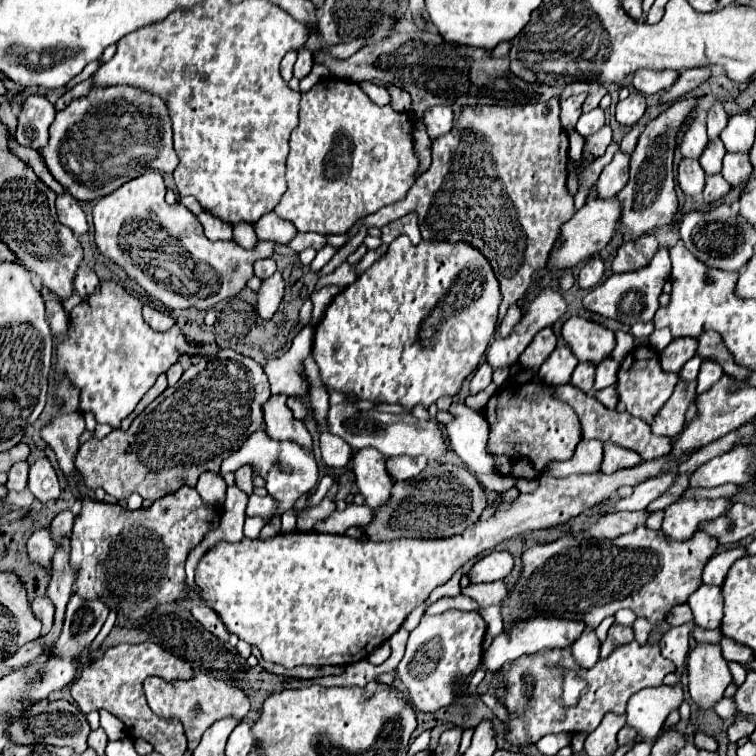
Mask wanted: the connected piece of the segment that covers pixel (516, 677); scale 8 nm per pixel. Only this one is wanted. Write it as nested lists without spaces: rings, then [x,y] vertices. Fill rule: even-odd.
[[[632,641],[628,645],[622,645],[622,647],[616,647],[616,651],[612,651],[606,659],[598,659],[598,663],[592,667],[592,669],[582,669],[578,667],[578,663],[574,661],[572,657],[572,651],[570,647],[566,649],[552,649],[552,651],[540,651],[540,653],[534,653],[534,655],[524,655],[512,663],[506,663],[496,675],[496,685],[504,687],[504,707],[508,709],[508,721],[506,721],[506,731],[504,731],[504,739],[512,745],[512,747],[526,747],[526,745],[532,745],[536,743],[538,739],[542,739],[544,735],[548,733],[578,733],[578,731],[586,731],[590,733],[592,729],[596,729],[602,721],[602,717],[612,711],[612,713],[624,713],[626,711],[626,703],[628,699],[638,693],[640,689],[646,689],[646,687],[658,687],[662,685],[662,679],[668,675],[668,673],[674,673],[674,663],[664,659],[660,655],[660,647],[658,645],[638,645],[638,641]],[[564,671],[576,671],[580,677],[584,677],[588,681],[588,687],[586,687],[586,693],[580,697],[580,703],[576,707],[562,707],[560,703],[560,691],[562,691],[562,673]]]

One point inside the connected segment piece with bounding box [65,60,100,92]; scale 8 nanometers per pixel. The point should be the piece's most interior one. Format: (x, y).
(91, 68)

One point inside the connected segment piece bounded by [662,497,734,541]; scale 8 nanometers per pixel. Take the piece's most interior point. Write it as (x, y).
(682, 518)

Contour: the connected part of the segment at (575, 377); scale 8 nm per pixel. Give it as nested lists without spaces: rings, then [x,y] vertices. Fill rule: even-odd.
[[[578,363],[578,367],[572,373],[570,383],[574,387],[582,389],[584,393],[590,393],[592,385],[594,385],[594,373],[596,373],[596,367],[592,367],[590,363]]]

